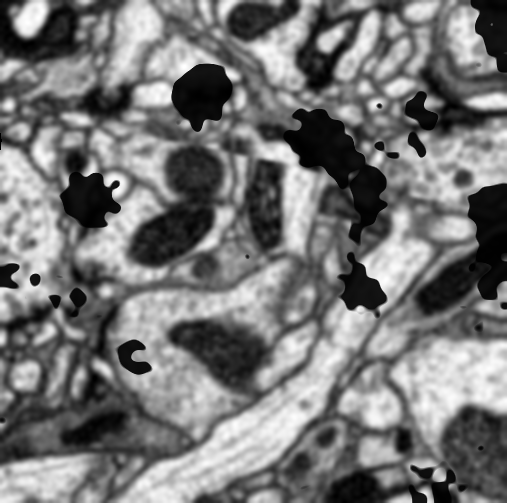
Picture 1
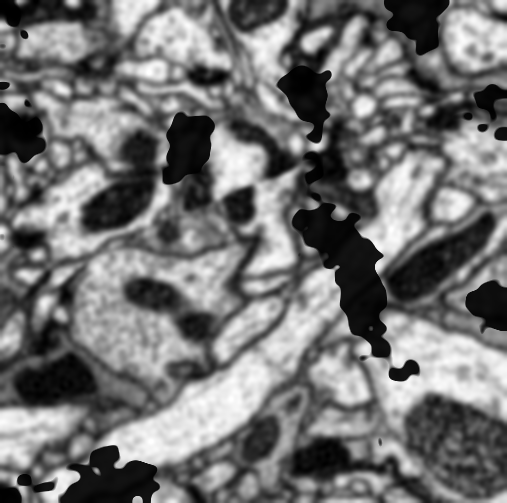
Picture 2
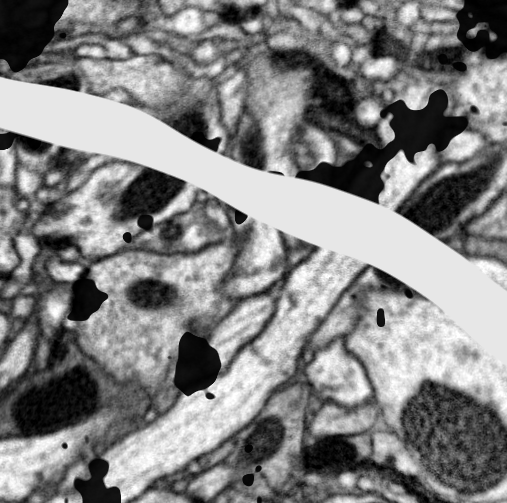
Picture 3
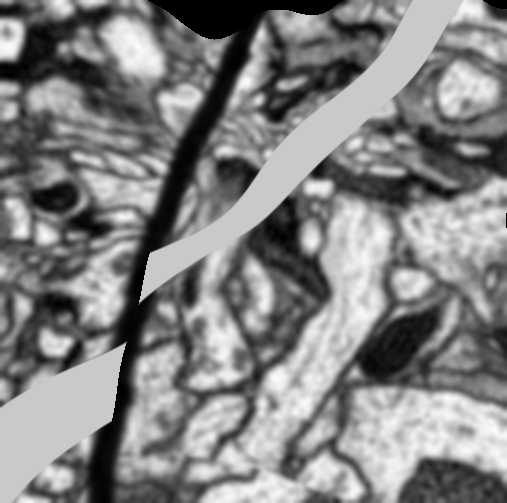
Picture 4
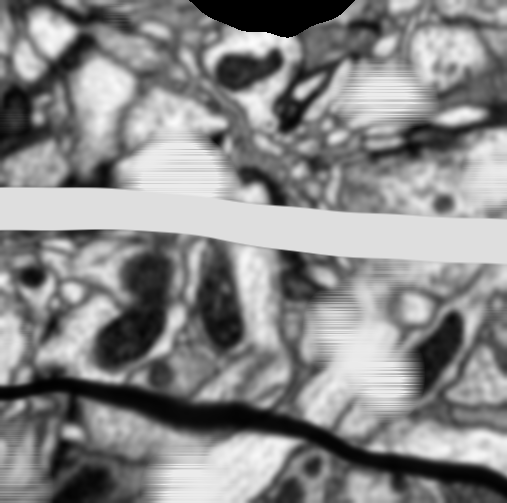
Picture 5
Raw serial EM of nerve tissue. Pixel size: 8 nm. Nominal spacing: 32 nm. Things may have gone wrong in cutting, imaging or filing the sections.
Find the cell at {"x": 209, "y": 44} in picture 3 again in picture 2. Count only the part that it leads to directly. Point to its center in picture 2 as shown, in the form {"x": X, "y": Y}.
{"x": 171, "y": 105}

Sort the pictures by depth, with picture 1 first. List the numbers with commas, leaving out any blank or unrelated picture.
1, 5, 2, 3, 4

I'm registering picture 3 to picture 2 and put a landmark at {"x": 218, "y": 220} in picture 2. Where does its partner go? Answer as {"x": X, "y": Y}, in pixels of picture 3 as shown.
{"x": 218, "y": 212}

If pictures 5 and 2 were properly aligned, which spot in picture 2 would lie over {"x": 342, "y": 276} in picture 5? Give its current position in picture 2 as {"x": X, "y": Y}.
{"x": 374, "y": 178}

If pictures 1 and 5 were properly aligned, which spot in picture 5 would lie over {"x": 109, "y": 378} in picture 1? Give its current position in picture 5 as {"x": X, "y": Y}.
{"x": 82, "y": 440}

